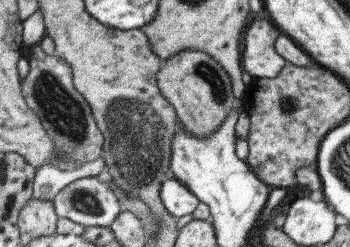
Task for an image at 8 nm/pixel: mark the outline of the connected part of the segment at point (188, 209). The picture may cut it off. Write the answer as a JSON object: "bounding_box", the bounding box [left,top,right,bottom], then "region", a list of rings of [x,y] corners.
{"bounding_box":[160,179,199,219],"region":[[[176,179],[164,181],[160,192],[163,205],[177,219],[194,212],[199,203],[198,197]]]}

